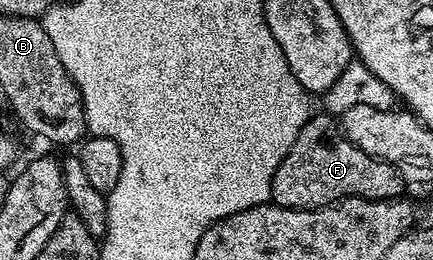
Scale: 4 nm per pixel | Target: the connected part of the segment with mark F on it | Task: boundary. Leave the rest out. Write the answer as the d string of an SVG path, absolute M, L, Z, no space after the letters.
M315 114L305 123L303 130L299 130L299 138L295 138L295 146L287 150L287 158L279 162L279 170L275 170L271 182L271 200L281 208L328 208L350 196L364 200L396 200L406 188L405 179L398 174L395 166L379 158L371 158L371 154L363 154L359 146L345 139L338 121L332 115Z

